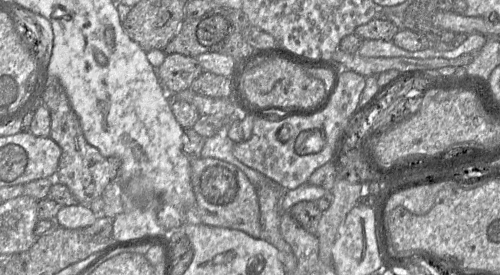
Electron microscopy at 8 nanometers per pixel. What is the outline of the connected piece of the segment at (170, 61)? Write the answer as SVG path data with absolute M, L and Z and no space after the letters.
M179 53L168 54L157 69L159 79L168 94L189 89L203 69L196 58Z

